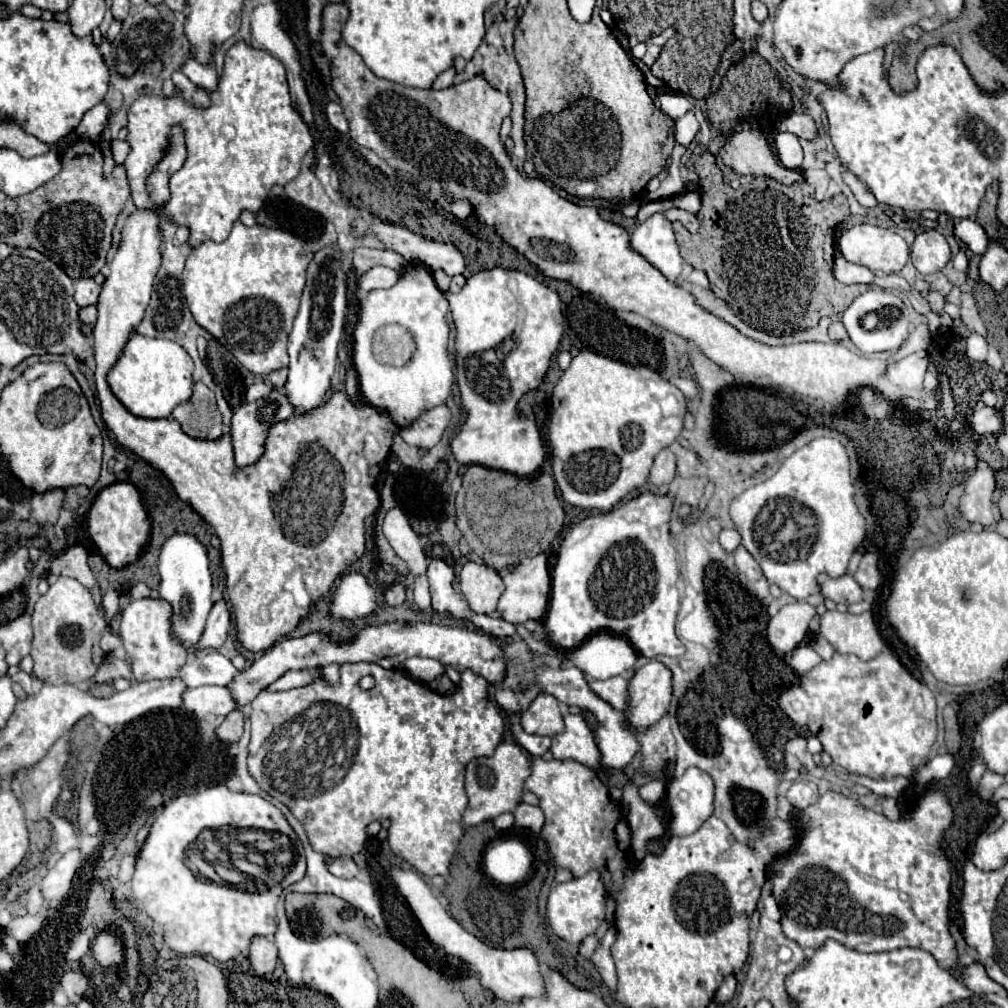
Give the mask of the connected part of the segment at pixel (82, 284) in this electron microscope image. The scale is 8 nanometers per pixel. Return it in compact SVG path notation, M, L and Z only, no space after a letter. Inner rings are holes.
M81 278L81 280L77 280L75 302L77 302L79 306L97 304L97 300L99 300L99 292L101 292L101 286L97 286L97 284L93 282L93 278Z

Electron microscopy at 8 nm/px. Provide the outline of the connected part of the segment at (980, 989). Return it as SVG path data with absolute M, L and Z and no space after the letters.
M973 964L973 966L963 968L963 982L969 990L973 990L977 994L989 994L989 992L1005 994L1005 988L1001 988L1001 984L991 980L981 964Z

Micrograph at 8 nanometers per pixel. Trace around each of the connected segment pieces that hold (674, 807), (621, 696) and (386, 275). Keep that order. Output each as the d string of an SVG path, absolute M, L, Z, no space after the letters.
M687 768L683 776L669 780L665 792L665 812L667 812L667 834L685 836L693 834L711 814L713 814L713 780L707 772L699 768Z
M615 676L615 678L609 678L609 680L591 680L589 686L601 700L611 704L615 710L625 710L627 708L627 700L629 700L627 678Z
M373 266L371 270L367 270L361 280L359 280L359 286L363 290L373 290L373 288L391 288L395 282L397 282L399 274L391 268L385 268L385 266Z

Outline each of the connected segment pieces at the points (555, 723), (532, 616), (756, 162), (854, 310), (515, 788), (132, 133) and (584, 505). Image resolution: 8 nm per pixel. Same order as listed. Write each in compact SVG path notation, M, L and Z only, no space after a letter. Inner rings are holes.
M539 694L521 714L521 726L527 734L555 736L563 732L563 716L559 702L553 696Z
M541 552L529 560L523 560L517 568L509 570L503 576L503 582L505 582L505 592L499 598L497 612L501 614L505 622L523 624L525 620L539 620L543 614L546 614L551 591L551 574L547 554Z
M753 128L743 132L733 132L727 144L721 148L723 164L729 166L737 174L751 174L751 176L769 176L783 184L801 182L801 172L789 170L777 162L773 156L769 142L765 136Z
M869 288L859 298L855 298L851 302L851 306L843 312L843 320L841 322L843 322L851 342L865 354L897 350L903 344L903 340L907 338L907 334L909 334L909 310L907 310L907 306L903 304L903 300L899 296L895 296L889 290L881 290L881 288ZM869 312L877 312L881 316L881 324L877 328L873 328L873 330L865 330L861 326L861 320Z
M501 742L495 754L489 758L475 758L467 764L465 792L469 798L467 810L463 812L463 828L477 826L479 822L497 818L503 812L513 812L523 796L523 782L529 776L529 756L511 742Z
M237 42L225 56L225 70L217 92L209 96L211 108L193 108L179 96L179 92L173 98L141 96L129 108L127 124L127 142L131 144L131 154L125 160L125 168L133 204L137 208L153 208L153 202L145 188L145 178L155 170L155 164L163 158L171 126L181 124L185 128L189 154L185 166L179 172L175 172L169 180L171 200L163 206L163 212L171 214L179 226L189 226L191 246L201 246L205 240L223 242L229 236L231 224L239 218L241 210L251 210L253 214L257 214L271 186L287 184L289 180L293 180L299 174L303 156L307 154L307 150L313 148L313 136L309 134L307 124L303 122L301 114L295 110L291 102L285 80L285 68L277 58L273 58L265 50L255 50L243 42Z
M581 350L563 372L561 380L551 392L551 412L547 424L549 462L555 484L563 500L581 510L609 512L631 490L647 482L649 468L659 450L667 448L683 428L687 400L679 388L663 380L648 366L627 366L613 358Z

